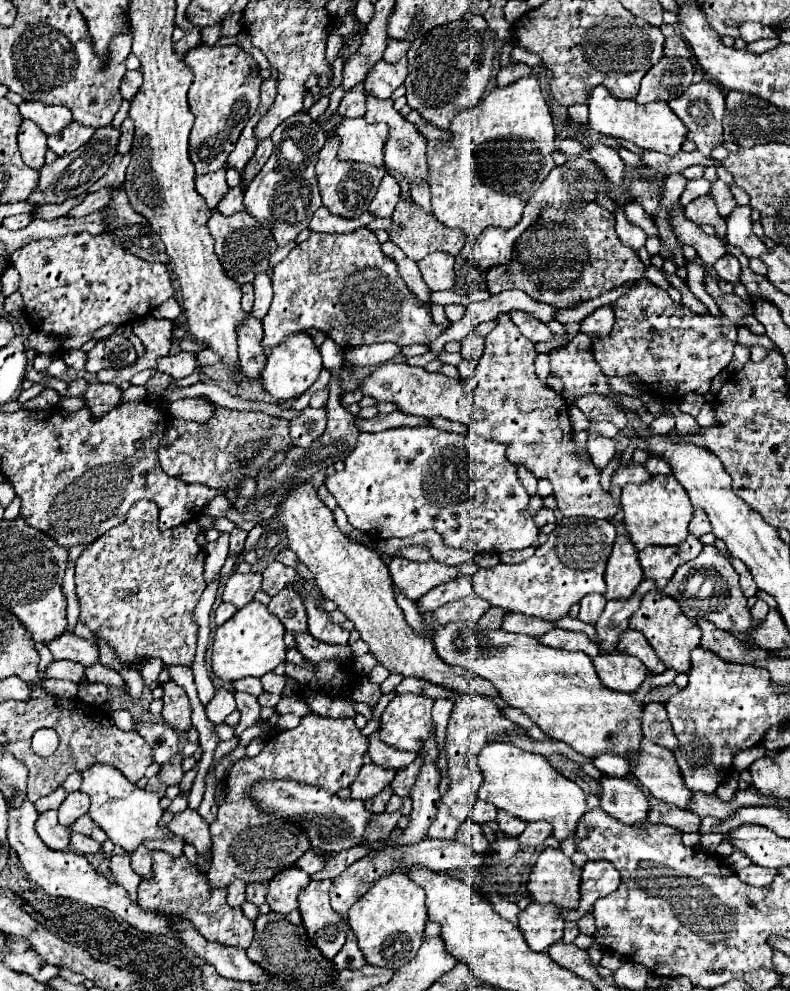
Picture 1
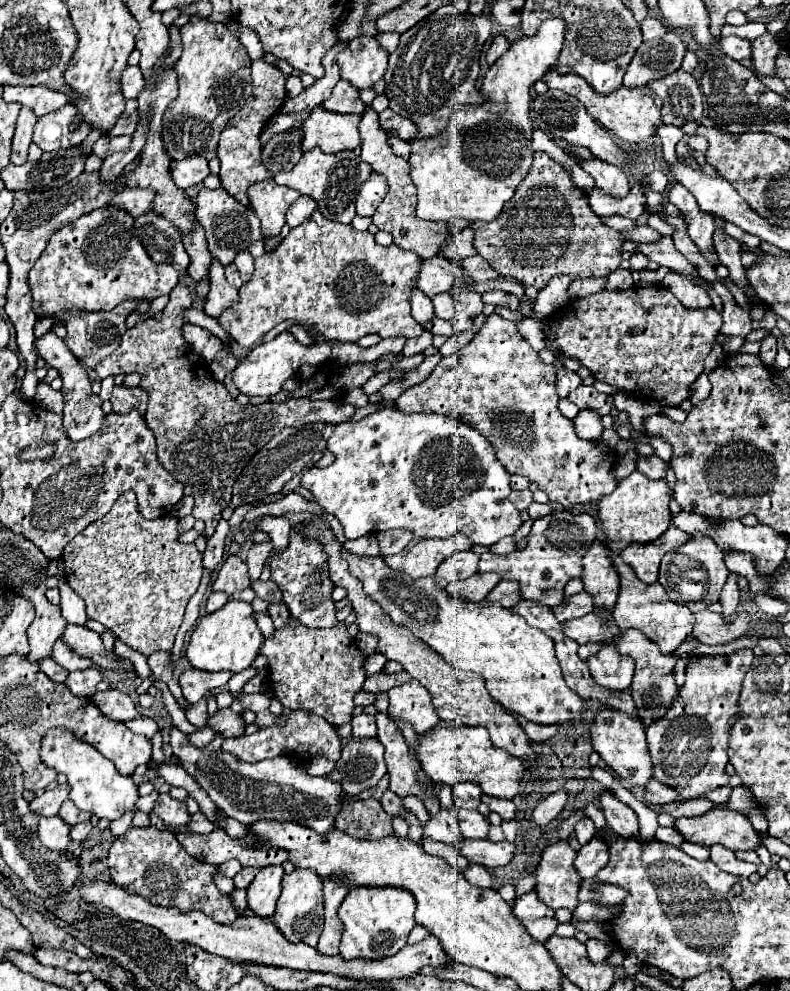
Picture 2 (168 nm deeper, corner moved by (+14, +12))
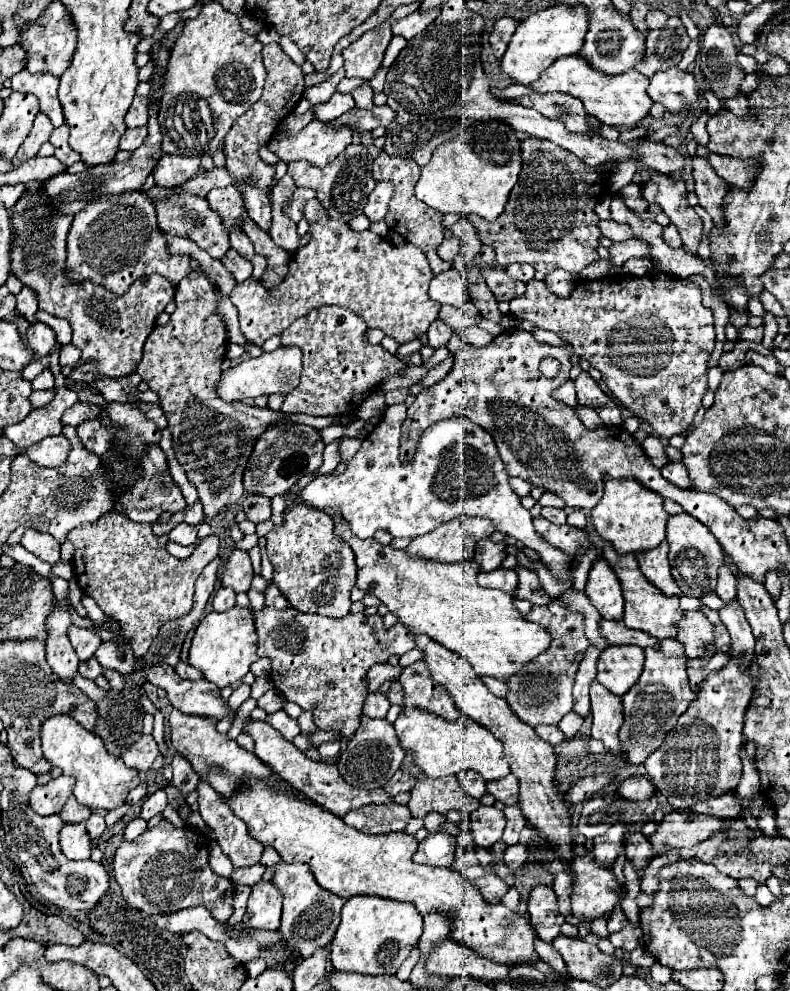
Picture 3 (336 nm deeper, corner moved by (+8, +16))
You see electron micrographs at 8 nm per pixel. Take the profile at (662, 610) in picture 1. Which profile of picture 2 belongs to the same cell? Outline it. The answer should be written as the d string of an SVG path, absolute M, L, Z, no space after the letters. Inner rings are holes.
M619 556L613 558L615 570L621 576L621 590L619 590L617 604L613 608L613 620L617 622L617 626L621 630L625 630L625 628L641 630L651 642L655 642L661 648L663 654L671 654L691 634L691 630L693 630L693 612L687 606L671 602L665 588L659 582L643 584L635 576L633 568L629 564L619 562L619 560L621 560Z

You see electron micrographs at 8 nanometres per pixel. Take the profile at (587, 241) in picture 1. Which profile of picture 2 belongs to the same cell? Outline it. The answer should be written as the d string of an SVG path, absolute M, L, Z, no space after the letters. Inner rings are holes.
M535 152L527 178L517 186L515 196L505 204L501 216L491 222L475 221L475 248L501 276L517 278L537 290L545 288L553 276L601 278L621 264L623 236L601 222L589 208L589 198L575 188L569 174L547 154Z

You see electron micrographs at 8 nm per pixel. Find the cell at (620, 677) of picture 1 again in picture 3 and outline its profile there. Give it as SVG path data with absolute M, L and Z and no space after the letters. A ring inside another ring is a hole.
M609 646L597 660L597 682L609 688L613 694L623 696L631 688L643 670L643 648L635 646Z

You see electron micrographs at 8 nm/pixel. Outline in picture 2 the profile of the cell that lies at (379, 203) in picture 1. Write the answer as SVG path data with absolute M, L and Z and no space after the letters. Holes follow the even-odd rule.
M373 172L369 176L369 180L365 180L365 184L361 186L361 192L357 196L357 214L359 216L373 216L373 212L377 210L377 206L385 198L385 194L387 194L385 176Z

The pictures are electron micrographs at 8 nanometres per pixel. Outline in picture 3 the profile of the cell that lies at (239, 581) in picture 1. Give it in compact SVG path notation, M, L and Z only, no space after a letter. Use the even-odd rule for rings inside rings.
M233 550L225 562L221 584L231 586L235 592L247 592L251 588L253 568L245 550Z

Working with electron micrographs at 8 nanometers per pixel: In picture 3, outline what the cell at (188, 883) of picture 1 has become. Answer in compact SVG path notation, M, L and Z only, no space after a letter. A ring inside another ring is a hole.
M159 822L137 840L123 840L113 860L113 874L121 886L125 902L147 916L171 914L191 906L205 906L219 922L227 922L233 912L233 884L215 874L209 866L209 844L191 826L175 828Z

